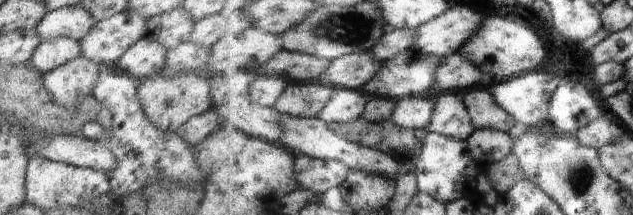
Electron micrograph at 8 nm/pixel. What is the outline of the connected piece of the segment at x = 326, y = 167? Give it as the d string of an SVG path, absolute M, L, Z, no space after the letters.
M303 155L297 159L297 177L305 189L325 193L333 187L341 187L349 177L349 167L339 161L315 159Z

